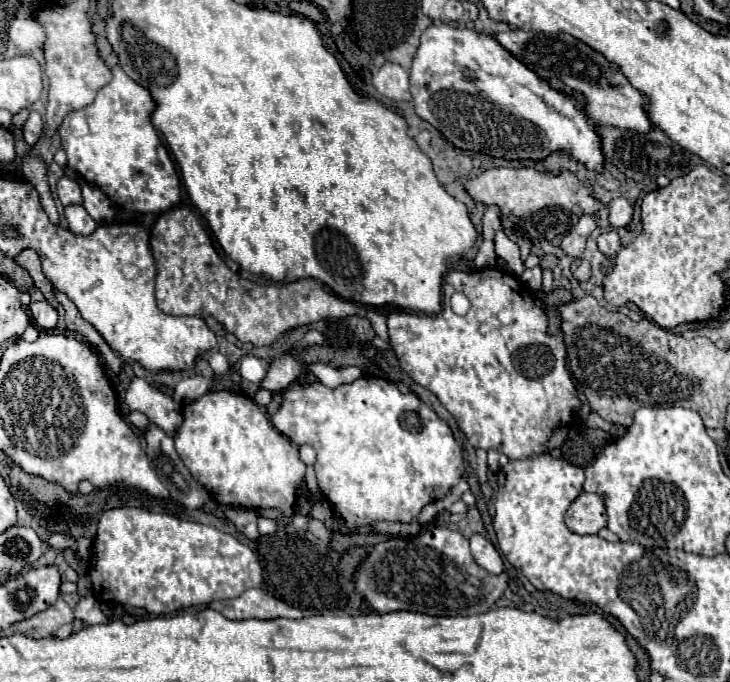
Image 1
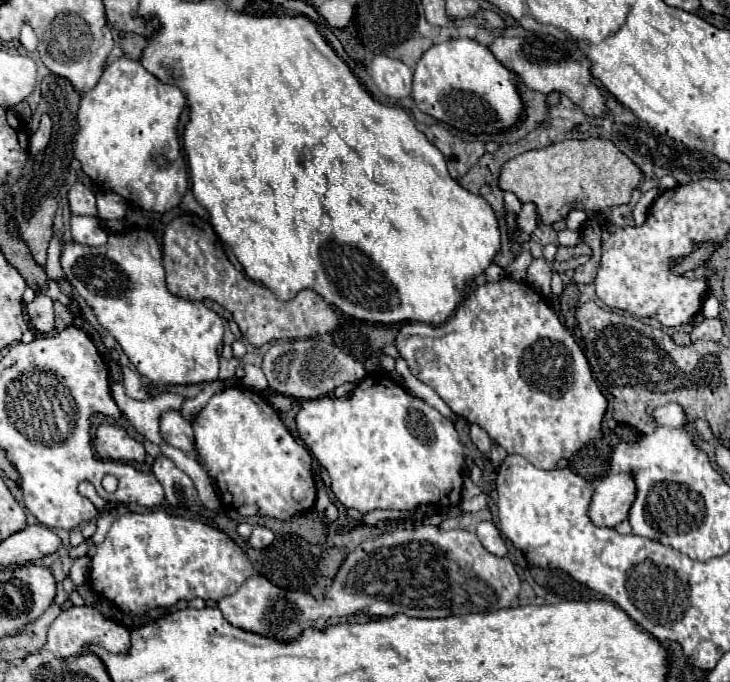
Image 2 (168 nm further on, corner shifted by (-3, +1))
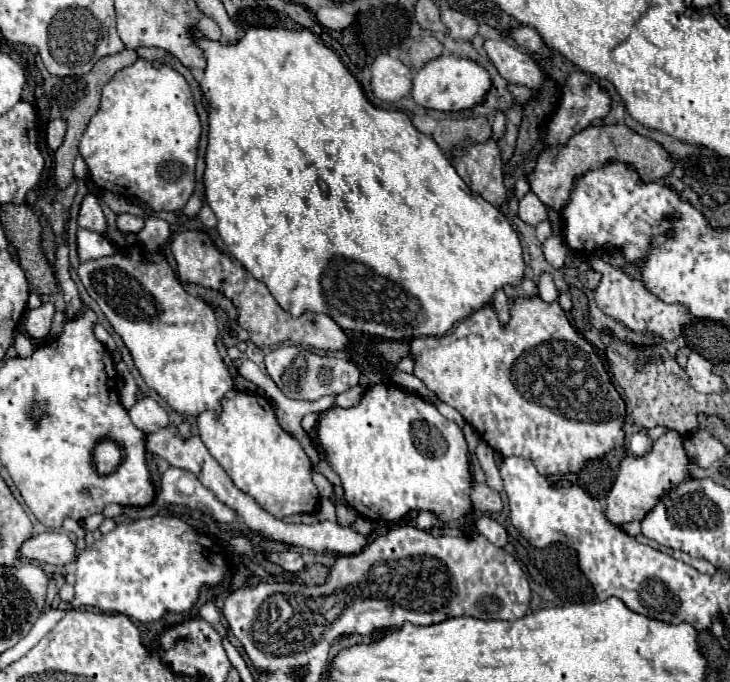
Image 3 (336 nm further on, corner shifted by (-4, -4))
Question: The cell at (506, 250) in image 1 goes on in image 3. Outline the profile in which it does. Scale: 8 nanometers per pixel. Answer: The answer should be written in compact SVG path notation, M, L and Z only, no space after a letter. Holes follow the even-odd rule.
M528 192L524 198L520 198L520 210L518 216L526 224L538 224L548 218L546 206L540 202L540 198L534 192Z

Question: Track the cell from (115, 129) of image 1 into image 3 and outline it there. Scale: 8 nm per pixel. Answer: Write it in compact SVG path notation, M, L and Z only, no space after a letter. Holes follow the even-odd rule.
M140 58L102 88L100 108L78 148L102 190L134 196L154 212L182 210L194 192L200 136L200 118L184 76L166 64L152 66Z

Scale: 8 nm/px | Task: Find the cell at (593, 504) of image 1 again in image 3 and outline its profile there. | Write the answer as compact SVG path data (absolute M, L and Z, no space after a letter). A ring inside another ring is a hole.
M666 430L656 442L654 448L638 458L638 456L626 456L620 462L618 478L606 496L606 518L620 526L632 520L642 520L654 506L660 502L660 498L690 478L690 458L684 450L684 440L688 434L680 434L676 430Z

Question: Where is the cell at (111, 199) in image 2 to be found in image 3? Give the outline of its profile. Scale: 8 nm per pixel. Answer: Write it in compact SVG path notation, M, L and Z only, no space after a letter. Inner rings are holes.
M120 214L118 216L118 230L122 232L140 232L144 226L144 218L134 214Z

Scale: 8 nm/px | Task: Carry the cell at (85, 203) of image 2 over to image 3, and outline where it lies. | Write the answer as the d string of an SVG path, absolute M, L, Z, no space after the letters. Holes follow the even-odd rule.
M88 194L80 206L80 214L78 214L78 226L92 230L92 232L100 232L104 234L108 230L104 212L98 204L98 198L94 194Z

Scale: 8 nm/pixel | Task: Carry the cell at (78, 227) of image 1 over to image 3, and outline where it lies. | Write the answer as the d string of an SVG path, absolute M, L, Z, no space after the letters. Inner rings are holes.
M78 230L78 256L82 262L86 260L98 260L104 256L112 256L116 248L110 244L110 240L102 234L96 234L92 230Z

